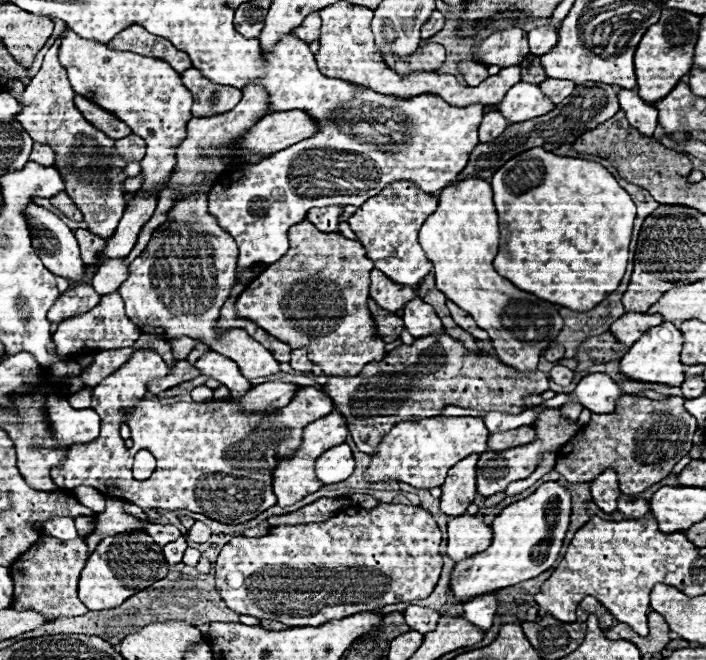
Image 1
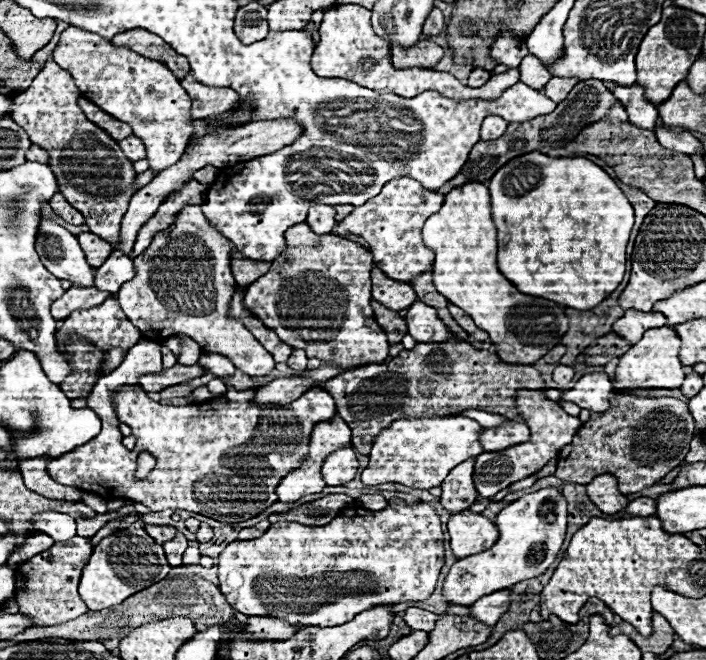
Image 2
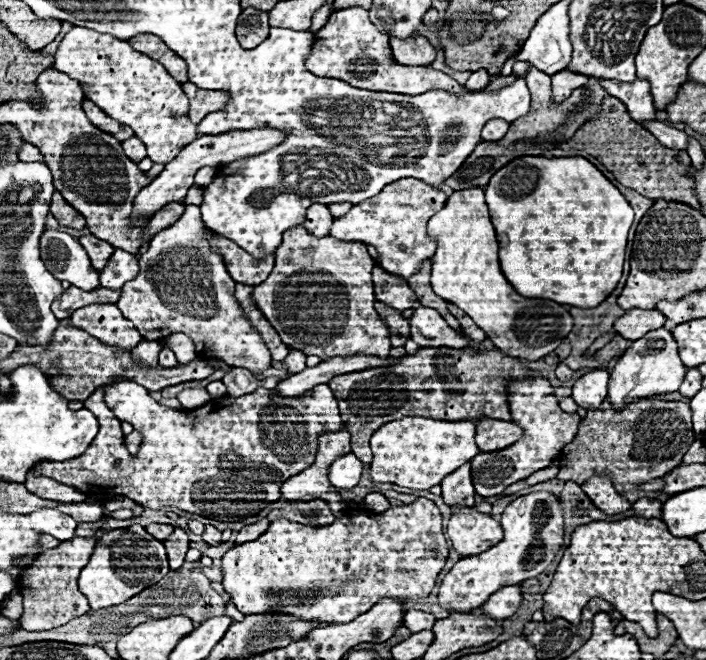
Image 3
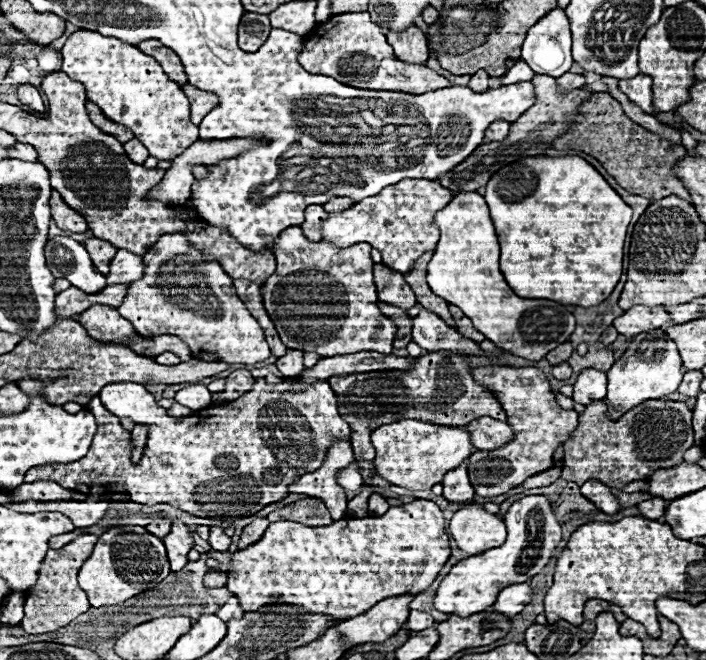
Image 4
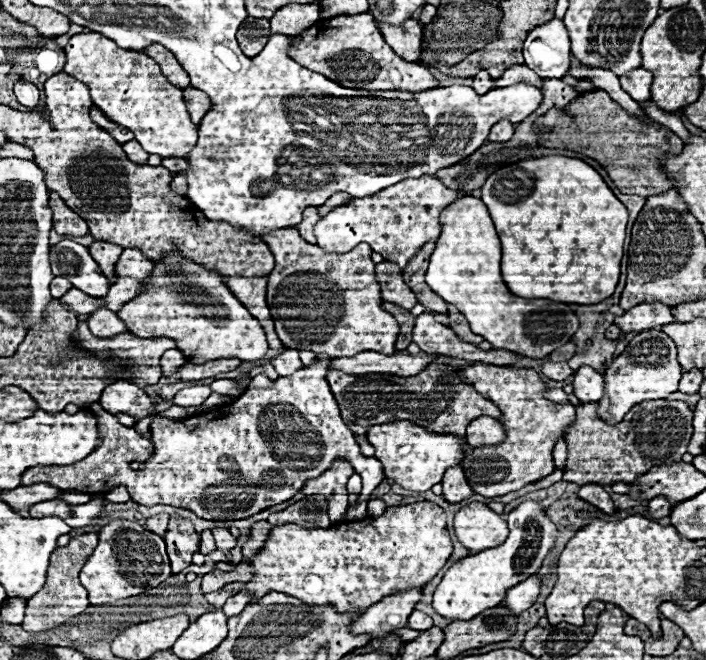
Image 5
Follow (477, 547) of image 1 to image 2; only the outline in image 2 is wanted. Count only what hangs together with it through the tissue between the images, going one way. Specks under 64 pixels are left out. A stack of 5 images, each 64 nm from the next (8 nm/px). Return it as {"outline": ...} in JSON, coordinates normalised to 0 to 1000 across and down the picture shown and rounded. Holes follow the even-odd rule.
{"outline":[[[654,773],[637,782],[635,809],[637,830],[649,845],[660,845],[691,833],[708,812],[705,797],[694,785],[671,779],[666,773]]]}

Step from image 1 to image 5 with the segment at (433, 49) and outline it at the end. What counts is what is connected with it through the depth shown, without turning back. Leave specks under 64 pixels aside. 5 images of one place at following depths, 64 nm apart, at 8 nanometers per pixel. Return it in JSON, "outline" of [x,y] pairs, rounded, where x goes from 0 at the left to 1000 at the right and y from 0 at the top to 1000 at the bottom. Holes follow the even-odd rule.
{"outline":[[[575,30],[569,39],[555,39],[555,36],[541,36],[533,33],[533,39],[538,42],[544,61],[555,70],[555,76],[578,91],[578,94],[589,94],[595,79],[598,79],[598,36],[589,30]]]}

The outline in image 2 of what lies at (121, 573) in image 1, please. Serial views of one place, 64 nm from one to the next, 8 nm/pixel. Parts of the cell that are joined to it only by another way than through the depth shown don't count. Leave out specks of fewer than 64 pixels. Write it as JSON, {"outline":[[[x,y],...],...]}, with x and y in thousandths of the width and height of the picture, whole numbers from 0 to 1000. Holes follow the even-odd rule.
{"outline":[[[195,788],[184,800],[167,803],[133,827],[130,842],[119,858],[110,894],[127,924],[147,924],[173,915],[181,903],[232,879],[238,864],[241,855],[235,848],[232,830],[204,806],[201,791]]]}

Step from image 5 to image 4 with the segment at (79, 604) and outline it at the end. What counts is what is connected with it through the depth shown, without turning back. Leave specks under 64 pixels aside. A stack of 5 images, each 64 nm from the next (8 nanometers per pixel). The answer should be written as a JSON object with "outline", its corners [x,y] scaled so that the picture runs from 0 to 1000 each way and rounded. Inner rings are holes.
{"outline":[[[116,809],[116,812],[108,812],[91,830],[68,833],[68,839],[59,852],[54,885],[40,897],[37,915],[34,915],[34,939],[28,942],[28,948],[40,961],[76,958],[88,948],[96,948],[108,933],[119,930],[127,921],[125,906],[122,906],[119,894],[110,888],[108,873],[113,867],[113,858],[127,845],[136,818],[139,818],[139,812],[133,812],[133,809]]]}

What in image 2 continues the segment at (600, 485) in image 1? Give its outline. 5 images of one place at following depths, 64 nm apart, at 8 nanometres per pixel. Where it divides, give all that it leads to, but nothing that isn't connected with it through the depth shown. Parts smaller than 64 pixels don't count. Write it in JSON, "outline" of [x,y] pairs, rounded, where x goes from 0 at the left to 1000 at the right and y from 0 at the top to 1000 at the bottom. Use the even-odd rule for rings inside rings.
{"outline":[[[853,718],[853,721],[841,724],[836,733],[830,733],[830,745],[833,745],[836,758],[856,779],[873,779],[890,767],[890,755],[884,748],[878,748],[873,733],[875,733],[873,724],[864,718]]]}

